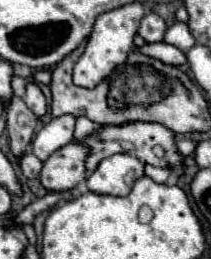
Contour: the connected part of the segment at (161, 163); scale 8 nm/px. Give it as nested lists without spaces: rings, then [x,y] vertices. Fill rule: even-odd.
[[[126,123],[126,125],[122,125],[122,127],[100,127],[100,129],[96,129],[96,133],[94,135],[90,135],[90,137],[86,137],[84,139],[84,143],[90,147],[90,155],[88,155],[88,161],[86,161],[86,169],[88,171],[94,171],[94,167],[102,161],[102,159],[106,159],[106,157],[110,157],[110,155],[114,155],[114,153],[128,153],[128,155],[134,155],[134,157],[138,157],[142,163],[150,163],[150,165],[156,165],[156,167],[164,167],[164,169],[170,169],[170,171],[174,171],[176,175],[182,175],[184,173],[184,157],[178,153],[178,149],[176,149],[176,137],[174,137],[174,133],[168,129],[168,127],[164,127],[164,125],[160,125],[160,123]],[[156,145],[160,145],[164,151],[166,151],[166,155],[164,157],[156,157],[154,155],[154,147]]]

